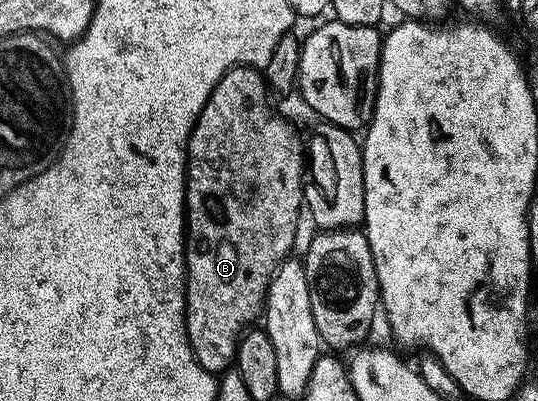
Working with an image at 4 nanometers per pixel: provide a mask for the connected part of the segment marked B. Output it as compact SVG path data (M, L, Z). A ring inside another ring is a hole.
M239 66L237 68L229 68L227 72L220 78L220 82L212 90L212 94L208 98L208 102L204 106L204 110L198 115L198 120L194 123L194 128L190 132L190 138L186 141L186 333L190 339L190 345L194 351L194 357L200 362L200 366L204 366L204 370L215 374L221 374L235 363L235 356L238 352L238 344L244 335L244 329L253 325L254 319L259 319L260 313L263 311L266 302L266 291L270 285L270 278L274 271L277 270L279 264L291 255L290 247L294 244L294 235L298 232L298 215L304 212L304 140L298 137L298 132L285 120L282 116L270 112L270 104L266 101L268 97L268 85L264 79L263 73L257 68L248 68Z

